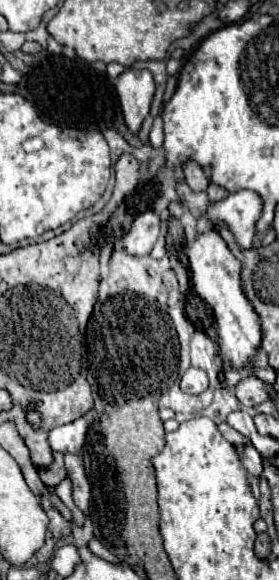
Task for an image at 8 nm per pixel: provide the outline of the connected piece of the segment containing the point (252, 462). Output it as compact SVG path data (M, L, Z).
M245 446L245 448L237 448L239 452L239 458L241 458L241 464L245 466L245 470L255 476L257 480L261 478L261 472L263 472L263 460L259 456L259 452L253 448L253 446Z

